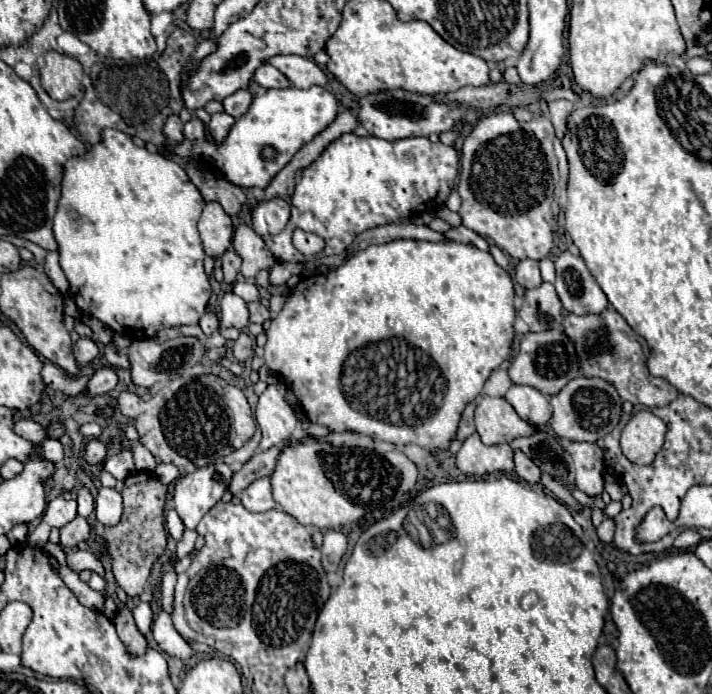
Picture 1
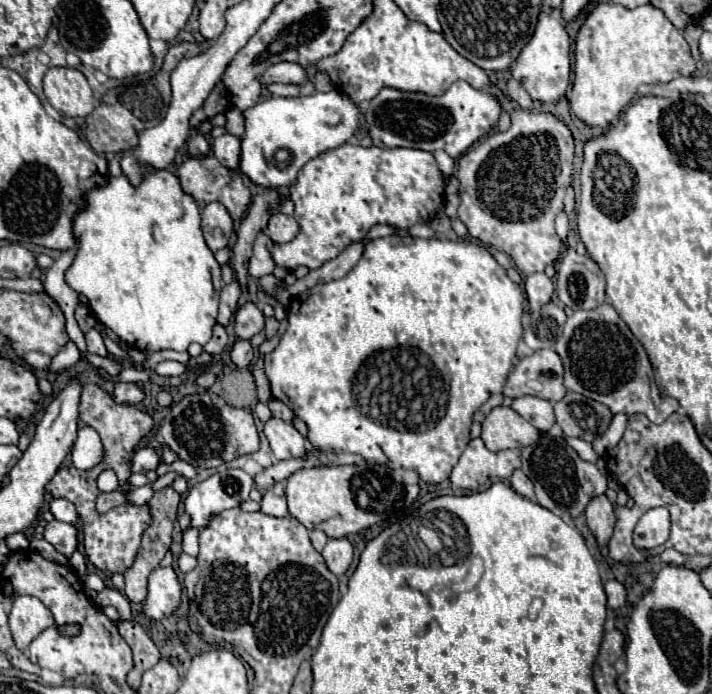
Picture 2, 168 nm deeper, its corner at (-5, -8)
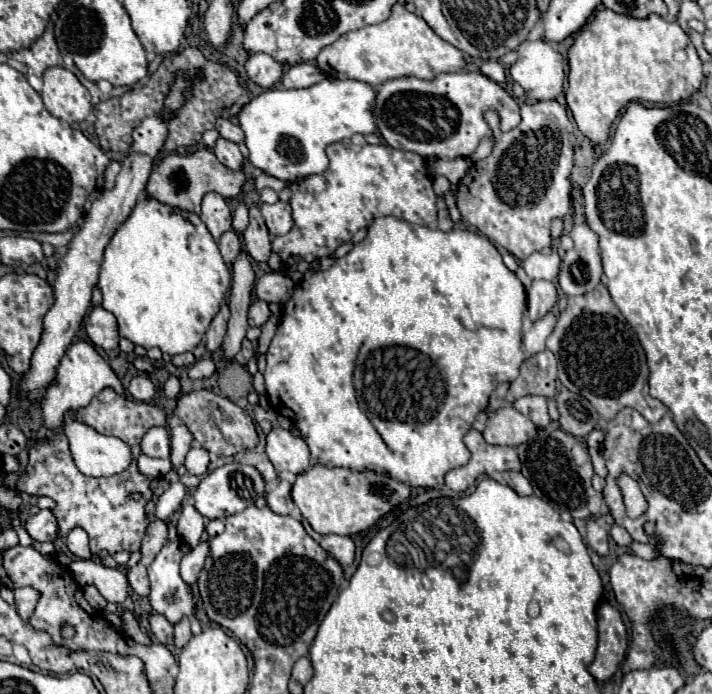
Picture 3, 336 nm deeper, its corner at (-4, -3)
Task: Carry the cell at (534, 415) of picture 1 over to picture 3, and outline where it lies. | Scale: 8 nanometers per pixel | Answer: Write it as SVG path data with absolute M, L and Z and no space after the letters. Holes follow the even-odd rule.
M524 396L524 398L514 402L514 408L518 412L522 412L524 416L528 416L538 428L544 428L550 424L546 402L548 400L544 396Z

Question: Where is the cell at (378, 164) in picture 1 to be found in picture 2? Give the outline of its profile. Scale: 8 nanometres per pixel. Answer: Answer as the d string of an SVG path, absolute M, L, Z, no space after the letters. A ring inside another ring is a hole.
M351 143L329 149L311 159L289 187L299 233L293 241L273 247L273 261L289 271L299 265L319 269L347 245L361 241L373 225L409 229L415 223L429 223L443 207L445 179L429 151L405 147L379 149Z

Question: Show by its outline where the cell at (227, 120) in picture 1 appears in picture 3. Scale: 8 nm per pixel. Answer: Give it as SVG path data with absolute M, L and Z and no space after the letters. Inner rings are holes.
M218 138L218 140L216 140L216 146L212 148L212 152L216 154L216 158L218 158L226 168L230 168L230 170L240 170L240 168L242 168L244 156L240 154L238 144L232 144L230 140Z

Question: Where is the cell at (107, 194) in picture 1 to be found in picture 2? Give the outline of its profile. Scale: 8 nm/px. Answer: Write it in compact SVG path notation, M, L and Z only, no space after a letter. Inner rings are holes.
M141 165L141 171L143 179L139 185L133 185L121 173L85 195L87 203L73 219L73 235L79 249L65 273L65 281L79 295L87 297L89 309L105 327L143 353L161 349L185 351L191 343L205 345L217 321L221 269L203 239L201 207L181 189L175 173L151 165Z

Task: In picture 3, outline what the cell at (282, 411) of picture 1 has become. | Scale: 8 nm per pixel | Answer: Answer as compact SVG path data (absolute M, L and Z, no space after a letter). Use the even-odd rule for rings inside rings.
M278 426L272 428L268 434L266 456L278 474L284 470L292 474L302 474L310 466L310 452L304 440Z

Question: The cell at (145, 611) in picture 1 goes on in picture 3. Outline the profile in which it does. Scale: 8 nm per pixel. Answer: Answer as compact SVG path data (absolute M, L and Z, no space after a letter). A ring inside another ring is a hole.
M182 538L176 540L168 540L164 544L164 548L158 552L156 560L150 564L148 568L148 576L150 576L150 606L154 612L162 614L170 624L178 624L184 616L192 618L196 612L196 600L192 594L192 588L182 580L180 576L180 560L182 556L188 552L190 548L186 546L186 542Z

